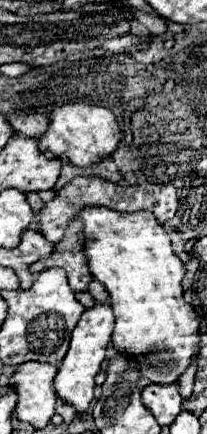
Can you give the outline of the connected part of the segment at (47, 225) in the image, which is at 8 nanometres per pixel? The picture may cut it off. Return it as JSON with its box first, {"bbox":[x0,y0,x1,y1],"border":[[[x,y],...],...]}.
{"bbox":[32,176,178,244],"border":[[[74,176],[64,188],[56,190],[56,196],[50,202],[44,204],[44,208],[40,210],[40,218],[36,222],[32,222],[32,226],[38,228],[38,232],[44,234],[48,242],[56,244],[62,238],[68,220],[74,218],[78,214],[78,210],[84,206],[108,206],[112,210],[122,210],[122,212],[150,210],[156,214],[158,222],[164,224],[166,220],[170,220],[176,214],[178,196],[176,196],[176,188],[172,184],[140,182],[134,186],[126,186],[126,184],[106,182],[104,178],[98,178],[98,176]]]}

